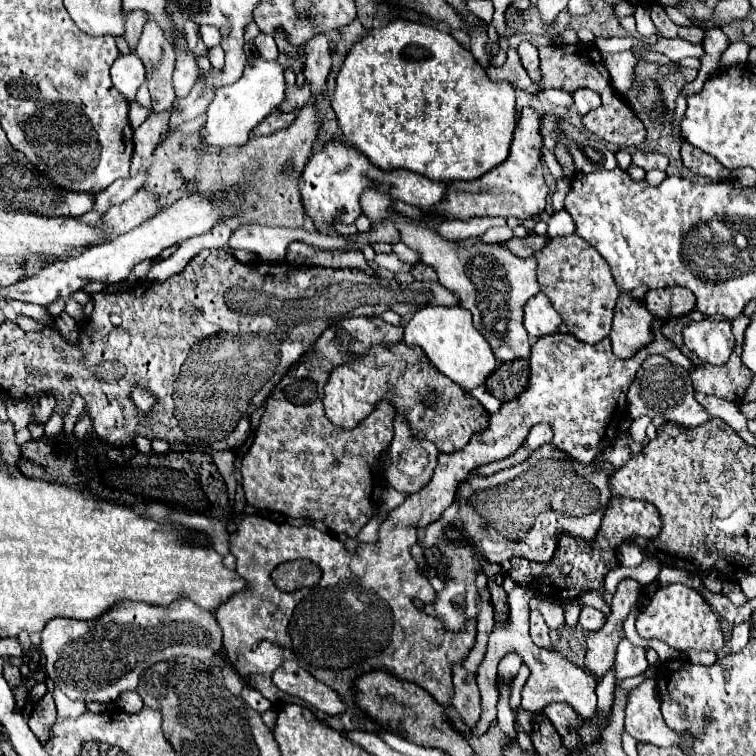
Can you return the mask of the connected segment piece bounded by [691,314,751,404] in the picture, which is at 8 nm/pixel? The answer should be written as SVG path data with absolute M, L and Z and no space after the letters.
M743 314L731 322L731 330L735 336L735 350L725 364L713 366L701 360L693 360L695 370L691 370L691 380L697 392L713 394L737 404L741 402L741 396L751 382L751 372L747 372L747 368L741 362L743 332L747 326L749 326L749 318Z

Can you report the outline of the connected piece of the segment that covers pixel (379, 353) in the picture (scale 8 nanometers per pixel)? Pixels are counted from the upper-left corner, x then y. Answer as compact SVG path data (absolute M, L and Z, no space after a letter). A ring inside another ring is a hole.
M403 342L393 346L375 346L367 352L363 360L355 360L333 370L327 386L325 386L325 414L327 418L345 430L357 426L359 420L367 418L379 400L387 398L401 414L407 416L413 432L419 438L431 440L439 452L455 452L463 448L469 438L487 426L487 412L479 400L463 392L457 384L451 384L445 376L439 376L427 360L423 360L423 352L411 352ZM423 392L437 394L437 406L429 408L427 400L423 400Z

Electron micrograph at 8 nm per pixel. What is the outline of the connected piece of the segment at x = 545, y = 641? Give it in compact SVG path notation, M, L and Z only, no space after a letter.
M531 610L531 638L537 646L549 648L549 628L547 628L543 616L535 610Z

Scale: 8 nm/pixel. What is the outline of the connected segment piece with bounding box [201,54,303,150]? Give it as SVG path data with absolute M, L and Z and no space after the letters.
M279 56L277 62L267 62L263 58L251 58L243 76L233 86L223 86L215 90L215 98L207 106L207 120L203 124L203 142L209 148L225 150L229 146L243 146L249 140L249 132L271 114L285 98L285 80L283 70L293 68L295 72L303 66L303 56L299 60L291 60L287 56Z

